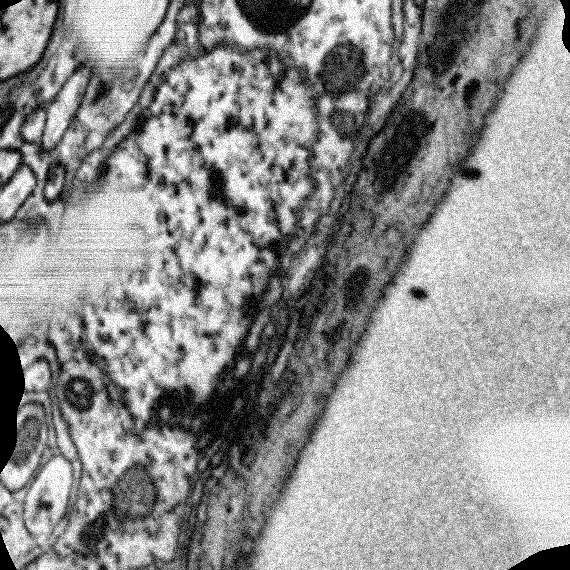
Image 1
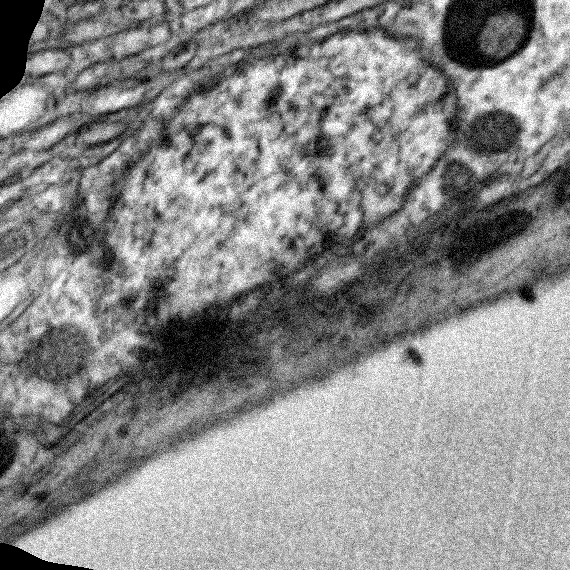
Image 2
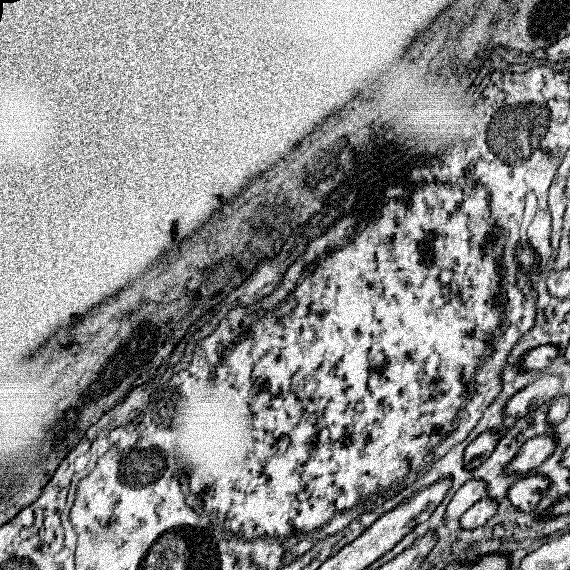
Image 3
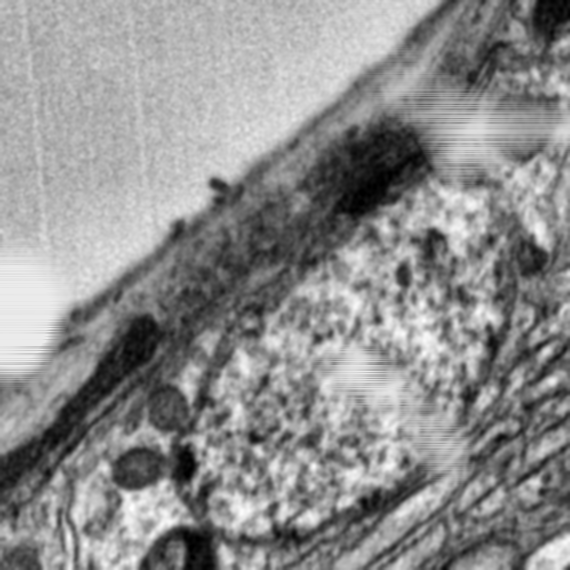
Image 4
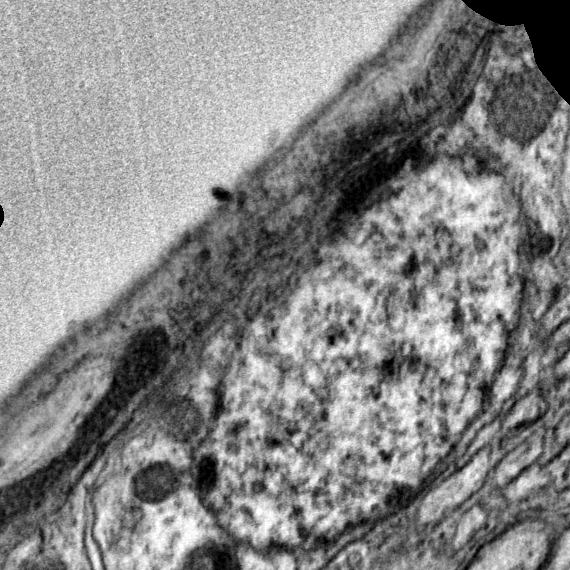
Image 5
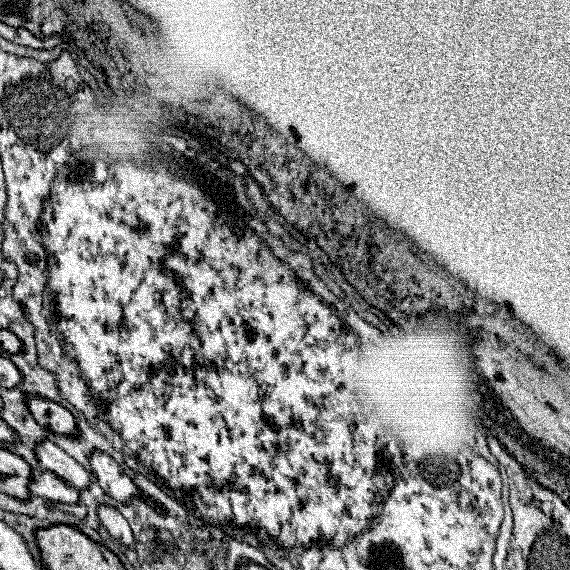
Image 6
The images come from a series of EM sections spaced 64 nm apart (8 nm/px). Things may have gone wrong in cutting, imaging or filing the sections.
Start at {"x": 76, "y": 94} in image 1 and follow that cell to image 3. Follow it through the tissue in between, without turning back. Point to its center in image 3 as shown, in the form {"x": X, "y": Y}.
{"x": 473, "y": 490}

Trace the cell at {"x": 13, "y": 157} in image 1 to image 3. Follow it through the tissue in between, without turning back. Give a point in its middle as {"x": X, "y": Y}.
{"x": 527, "y": 492}

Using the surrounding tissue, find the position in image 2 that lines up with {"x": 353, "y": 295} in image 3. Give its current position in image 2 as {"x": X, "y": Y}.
{"x": 250, "y": 245}

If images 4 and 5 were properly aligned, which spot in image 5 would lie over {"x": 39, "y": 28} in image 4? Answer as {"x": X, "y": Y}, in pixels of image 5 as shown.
{"x": 31, "y": 49}

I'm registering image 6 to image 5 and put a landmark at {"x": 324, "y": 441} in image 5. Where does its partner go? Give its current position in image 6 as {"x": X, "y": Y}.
{"x": 265, "y": 439}

